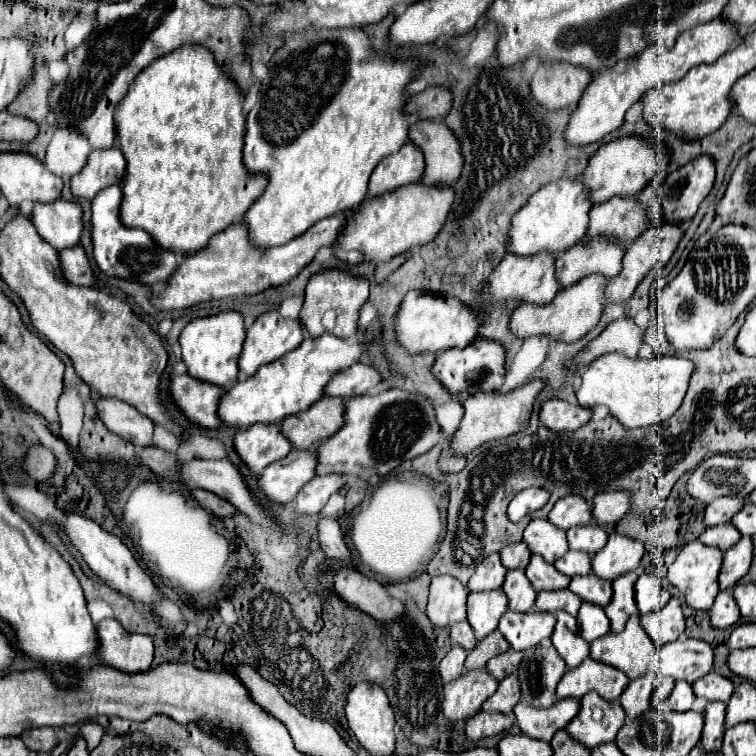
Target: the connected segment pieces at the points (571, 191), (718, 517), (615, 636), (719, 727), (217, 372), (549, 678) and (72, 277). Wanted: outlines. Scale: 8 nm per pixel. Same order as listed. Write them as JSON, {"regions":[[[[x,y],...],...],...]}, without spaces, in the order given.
{"regions":[[[[558,179],[548,185],[544,185],[528,203],[514,215],[512,227],[510,227],[510,243],[508,251],[516,255],[534,255],[538,251],[552,251],[562,253],[582,241],[586,229],[588,229],[588,209],[592,207],[592,201],[588,201],[588,193],[584,193],[584,181],[578,179]]],[[[720,497],[716,501],[712,501],[706,507],[706,525],[720,525],[720,523],[728,523],[732,521],[732,517],[744,507],[744,503],[750,503],[750,497]]],[[[640,615],[630,617],[626,623],[626,629],[620,633],[608,633],[596,641],[590,643],[590,657],[596,661],[602,661],[606,665],[612,665],[620,671],[624,671],[630,679],[638,679],[648,671],[648,665],[652,661],[652,655],[656,653],[656,647],[648,633],[644,633],[644,627],[640,625]]],[[[708,703],[704,709],[704,731],[702,731],[702,747],[706,751],[718,751],[724,739],[724,709],[726,703]]],[[[224,311],[218,315],[198,317],[190,321],[180,335],[182,361],[188,365],[188,373],[196,379],[220,387],[230,387],[228,383],[234,381],[238,375],[238,359],[240,359],[240,349],[244,345],[244,337],[246,337],[244,317],[238,311]]],[[[550,641],[528,649],[518,667],[522,701],[534,707],[550,707],[556,701],[556,685],[564,673],[564,659]]],[[[82,245],[60,251],[60,261],[62,261],[66,281],[70,281],[72,285],[96,287],[98,279],[94,275],[94,269],[92,269],[92,265],[88,261],[88,255],[86,255]]]]}

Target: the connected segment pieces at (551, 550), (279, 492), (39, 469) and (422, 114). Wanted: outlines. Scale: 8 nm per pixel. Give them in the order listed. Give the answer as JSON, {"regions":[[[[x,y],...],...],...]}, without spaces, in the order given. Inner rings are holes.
{"regions":[[[[532,519],[524,531],[524,541],[534,555],[542,555],[548,563],[554,563],[568,551],[566,531],[556,529],[548,519]]],[[[318,447],[292,449],[280,461],[268,465],[260,477],[260,489],[274,503],[290,503],[296,493],[316,475]]],[[[38,445],[30,447],[30,451],[24,459],[24,469],[36,481],[46,481],[54,473],[54,465],[56,465],[56,459],[54,459],[52,451],[46,447],[38,447]]],[[[432,85],[426,91],[412,95],[406,109],[420,119],[444,119],[448,109],[452,109],[452,93],[448,87]]]]}

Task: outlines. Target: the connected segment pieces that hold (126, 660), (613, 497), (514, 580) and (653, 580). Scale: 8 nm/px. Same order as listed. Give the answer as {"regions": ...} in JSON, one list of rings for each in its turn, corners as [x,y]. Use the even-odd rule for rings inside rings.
{"regions":[[[[104,619],[96,627],[98,659],[124,673],[148,671],[154,657],[154,641],[150,635],[128,633],[120,621]]],[[[608,491],[608,493],[598,493],[594,497],[594,509],[592,515],[598,523],[616,523],[620,521],[628,511],[632,509],[632,493],[620,491]]],[[[524,569],[508,571],[502,589],[508,595],[508,609],[520,611],[520,613],[534,609],[536,589],[532,589],[532,583],[528,581]]],[[[642,573],[638,577],[634,591],[636,591],[636,605],[638,605],[640,615],[662,609],[668,603],[668,599],[672,597],[670,591],[662,585],[660,577],[646,575],[646,573]]]]}

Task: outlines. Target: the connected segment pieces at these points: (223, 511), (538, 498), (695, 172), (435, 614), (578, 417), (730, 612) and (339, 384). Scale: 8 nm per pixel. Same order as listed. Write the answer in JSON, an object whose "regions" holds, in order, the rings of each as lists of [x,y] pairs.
{"regions":[[[[194,489],[194,491],[192,491],[192,497],[194,497],[206,511],[214,513],[214,515],[220,517],[220,519],[228,519],[228,517],[234,517],[234,515],[236,515],[236,507],[228,505],[228,501],[220,499],[220,497],[214,495],[214,493],[208,493],[208,491],[204,491],[204,489]]],[[[528,487],[522,489],[508,505],[508,517],[510,521],[520,521],[524,515],[530,515],[532,511],[544,507],[548,501],[548,491],[546,489],[536,489]]],[[[698,155],[696,159],[688,161],[686,165],[678,167],[678,169],[672,169],[668,173],[668,177],[656,189],[658,205],[660,205],[664,221],[668,221],[668,223],[686,223],[688,219],[692,219],[694,213],[698,211],[698,205],[712,191],[714,179],[716,179],[716,161],[714,161],[712,155]]],[[[440,575],[434,577],[430,583],[430,597],[428,597],[428,617],[434,625],[454,625],[466,619],[466,589],[456,577]]],[[[548,399],[542,403],[540,421],[548,429],[578,429],[592,417],[592,409],[582,405],[570,405],[562,399]]],[[[732,589],[718,593],[710,611],[710,619],[718,629],[728,629],[740,621],[740,611],[736,609],[736,601],[732,601]]],[[[354,363],[352,367],[332,377],[332,381],[326,387],[326,395],[344,397],[344,399],[352,395],[364,395],[380,381],[382,381],[382,375],[370,363]]]]}

